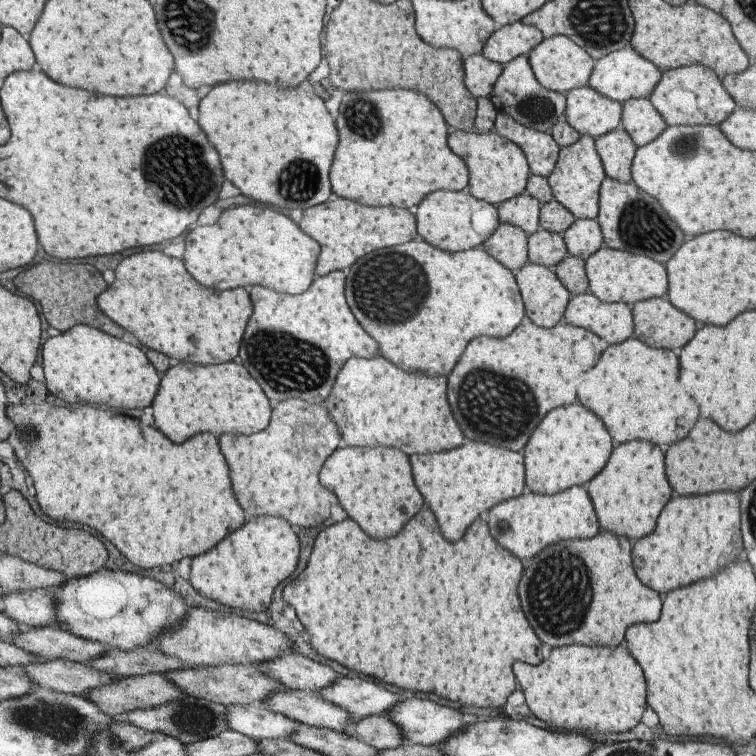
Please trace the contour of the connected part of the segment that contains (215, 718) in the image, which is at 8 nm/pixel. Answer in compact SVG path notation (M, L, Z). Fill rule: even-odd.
M182 696L180 700L168 702L168 704L160 704L154 708L140 708L138 710L130 710L130 712L122 715L122 717L130 724L144 728L146 731L159 732L172 738L176 738L182 744L190 744L198 742L198 740L206 740L212 738L216 734L228 729L226 722L226 707L204 700Z

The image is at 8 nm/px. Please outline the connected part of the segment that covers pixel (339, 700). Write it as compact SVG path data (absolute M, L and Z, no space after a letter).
M340 676L333 686L317 691L324 700L350 712L352 716L363 719L370 715L386 715L401 697L390 692L386 686L360 676Z

